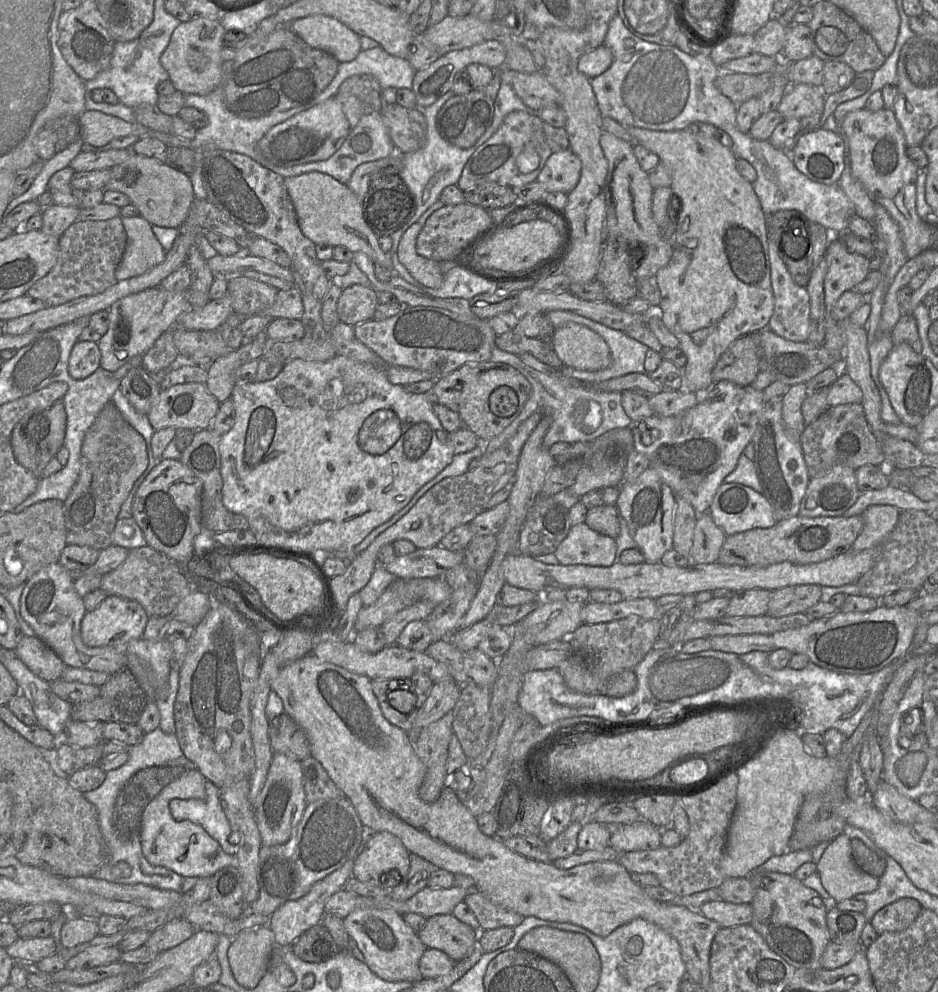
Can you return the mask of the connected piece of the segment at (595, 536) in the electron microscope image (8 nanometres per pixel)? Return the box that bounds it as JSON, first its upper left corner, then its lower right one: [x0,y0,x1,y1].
[554,522,616,567]

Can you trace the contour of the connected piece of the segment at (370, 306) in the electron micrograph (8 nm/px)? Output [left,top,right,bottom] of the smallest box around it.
[337,284,378,327]

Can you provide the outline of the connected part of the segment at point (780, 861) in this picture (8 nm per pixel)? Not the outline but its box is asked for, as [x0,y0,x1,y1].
[756,841,831,875]

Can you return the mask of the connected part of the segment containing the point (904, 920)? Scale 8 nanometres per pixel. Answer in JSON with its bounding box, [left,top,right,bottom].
[871,898,922,935]

